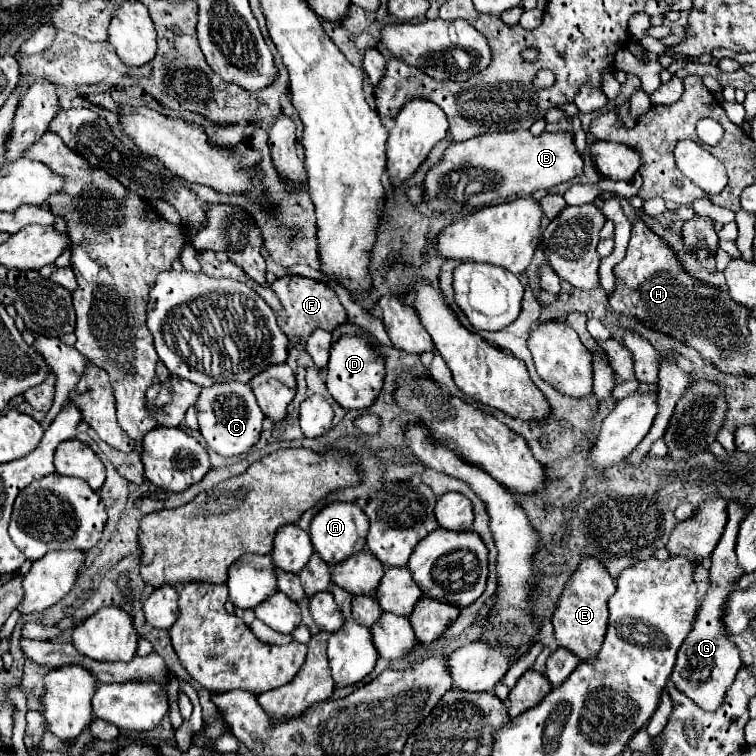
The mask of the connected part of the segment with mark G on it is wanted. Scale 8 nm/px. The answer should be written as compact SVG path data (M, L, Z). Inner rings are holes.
M732 502L728 506L726 530L724 530L716 550L712 552L710 590L704 598L704 604L700 606L700 612L696 616L692 632L686 636L684 644L678 650L678 660L676 660L676 666L674 666L672 676L670 676L672 684L706 712L714 712L714 710L720 708L720 704L724 702L726 690L732 686L738 670L742 668L738 648L728 640L730 636L726 634L720 618L722 618L722 608L724 608L724 602L730 594L732 584L744 574L740 570L740 566L736 564L736 552L734 552L736 536L738 536L738 524L742 522L744 516L746 516L746 510L738 502Z

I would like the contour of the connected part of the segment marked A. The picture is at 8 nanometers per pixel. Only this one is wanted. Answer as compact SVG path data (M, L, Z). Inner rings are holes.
M334 502L324 506L312 520L310 524L310 538L312 538L312 546L316 550L316 554L320 554L320 558L324 558L324 562L328 562L328 566L340 564L344 562L348 556L358 554L366 548L366 534L368 534L368 526L370 520L364 514L362 508L358 508L356 504L348 504L348 502Z

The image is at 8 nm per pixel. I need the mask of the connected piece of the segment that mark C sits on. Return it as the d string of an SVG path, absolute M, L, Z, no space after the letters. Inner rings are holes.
M226 382L226 384L202 388L194 408L196 408L198 424L200 424L200 434L204 436L206 444L220 456L240 456L248 452L260 440L264 414L258 408L248 382L246 384Z

